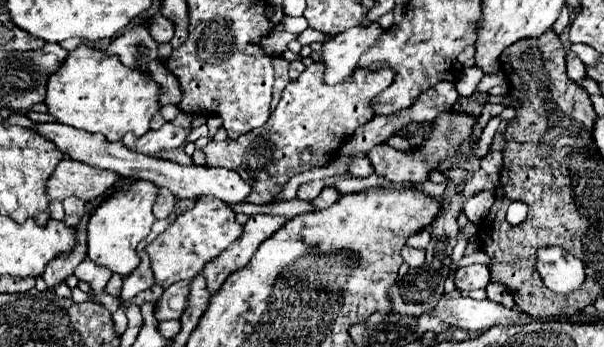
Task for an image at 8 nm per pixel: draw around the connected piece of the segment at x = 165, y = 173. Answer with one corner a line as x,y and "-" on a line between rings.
41,123
41,125
35,127
35,131
39,131
43,137
51,139
63,153
67,153
75,161
87,163
91,167
115,171
123,179
153,181
157,187
167,187
175,195
175,199
179,199
179,201
185,201
185,199
193,201
197,197
211,195
211,197
217,197
217,199
225,201
227,205
235,205
235,203
245,203
247,197
253,191
239,177
239,173
233,171
233,169
223,169
223,167
217,169
217,167
205,167
205,165
203,167
183,167
183,165
177,165
173,161
165,161
165,159
159,159
159,157
147,157
147,155
133,153
121,141
107,141
99,133
79,131
79,129
67,127
63,123

